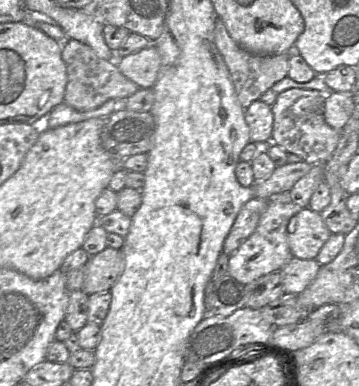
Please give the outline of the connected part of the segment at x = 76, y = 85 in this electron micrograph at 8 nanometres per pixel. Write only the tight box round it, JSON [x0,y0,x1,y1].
[62,39,140,111]

